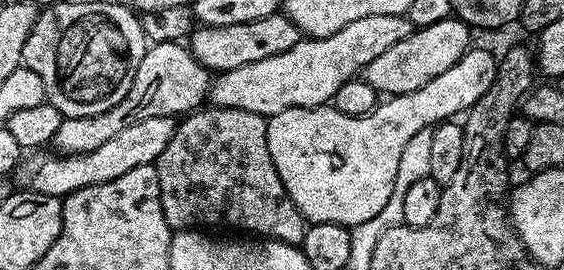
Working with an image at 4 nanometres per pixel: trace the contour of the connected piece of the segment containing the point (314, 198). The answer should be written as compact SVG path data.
M474 46L463 54L456 66L444 70L440 78L432 78L428 86L420 86L420 90L383 99L378 107L363 116L340 114L332 106L319 106L289 108L269 117L266 122L268 154L272 154L276 174L280 174L280 182L284 182L284 190L288 190L300 214L310 224L332 222L347 226L368 222L368 218L376 218L376 214L380 214L380 210L388 206L388 198L392 198L396 170L400 167L400 154L404 154L406 143L417 132L427 131L431 126L449 121L453 117L450 115L458 108L458 84L493 84L495 76L498 75L499 63L497 55L494 57L488 49Z

